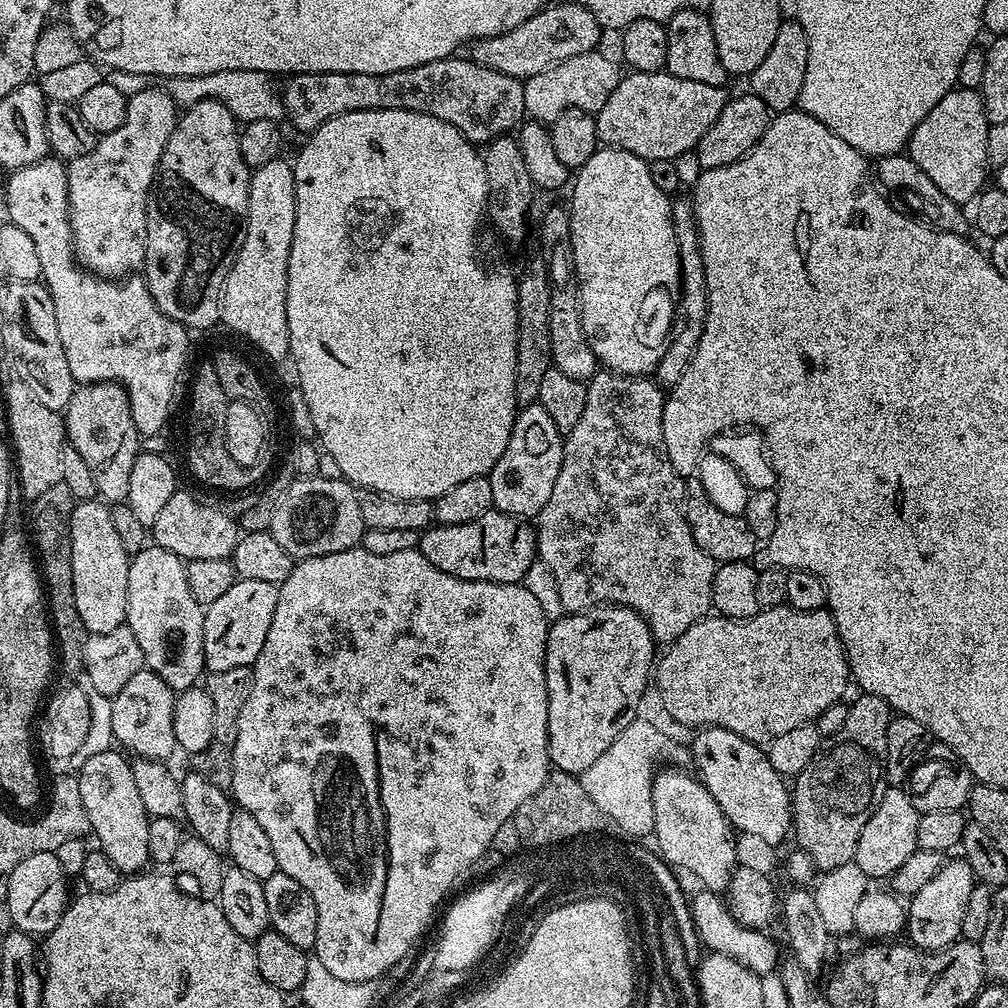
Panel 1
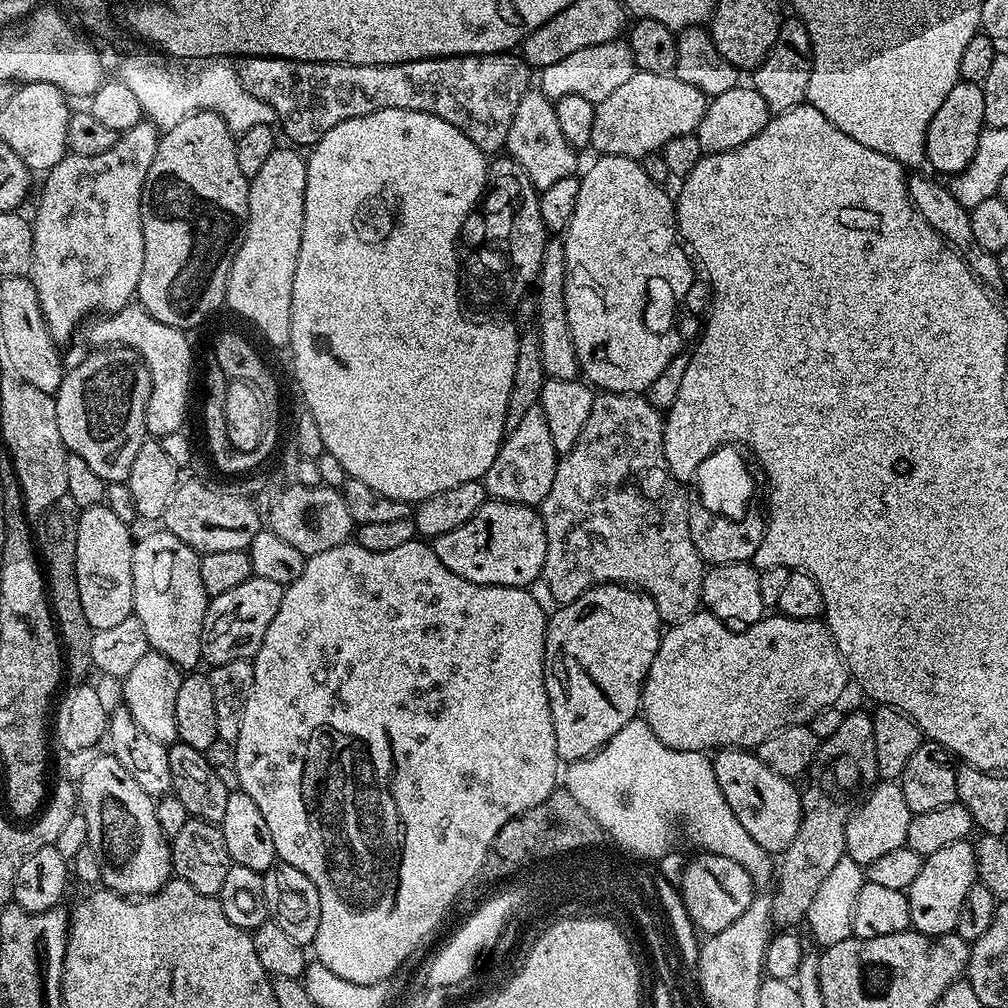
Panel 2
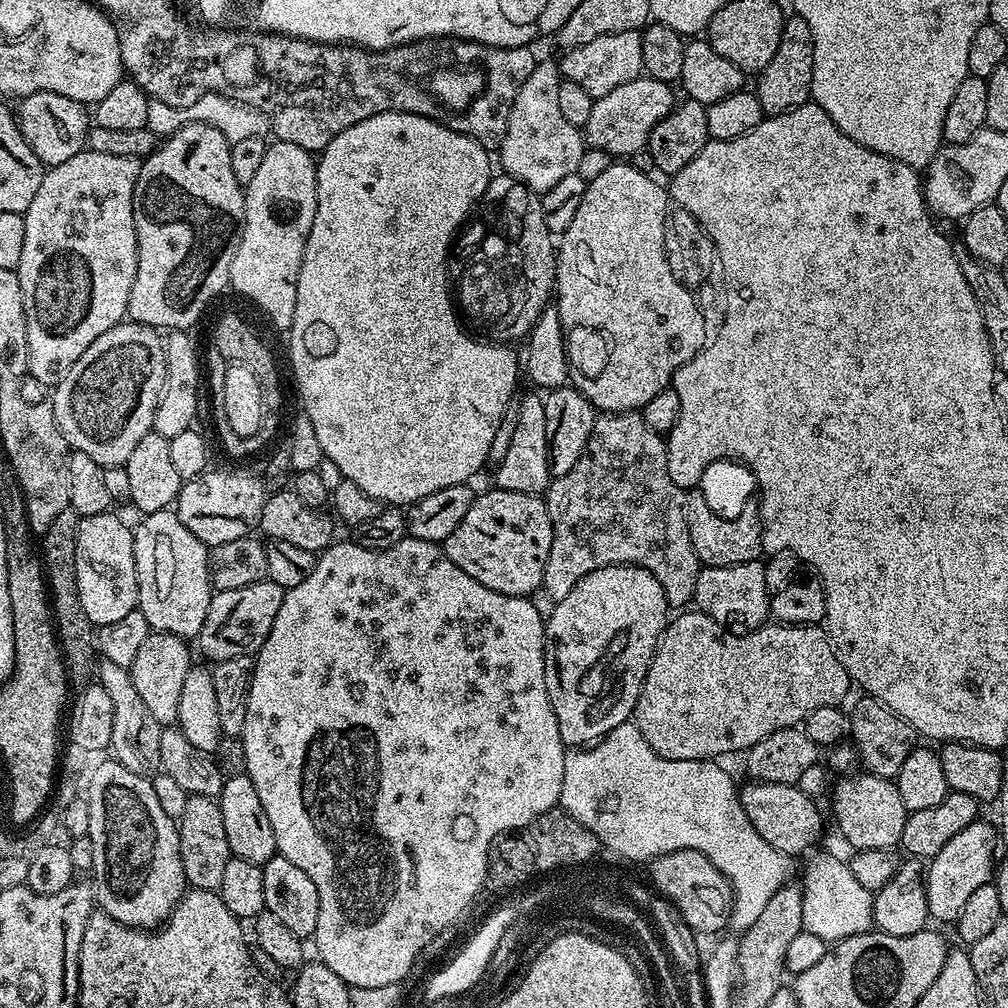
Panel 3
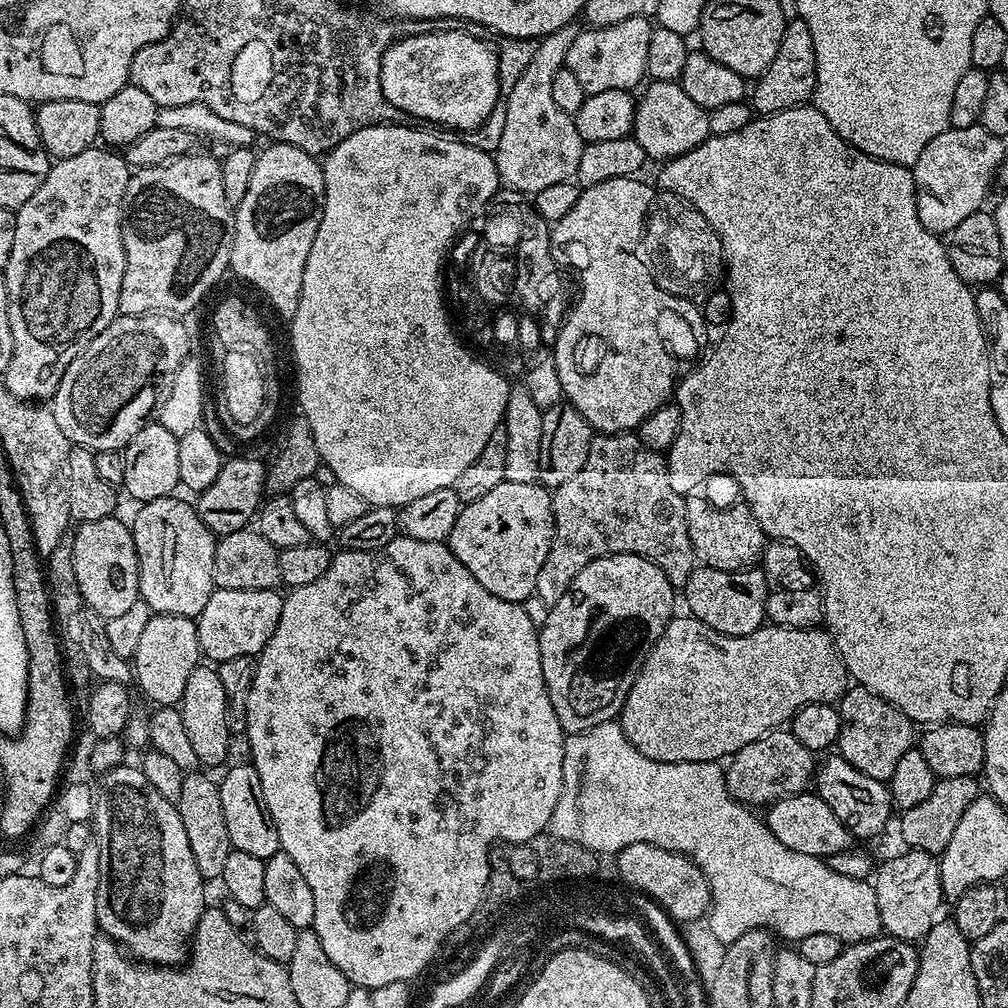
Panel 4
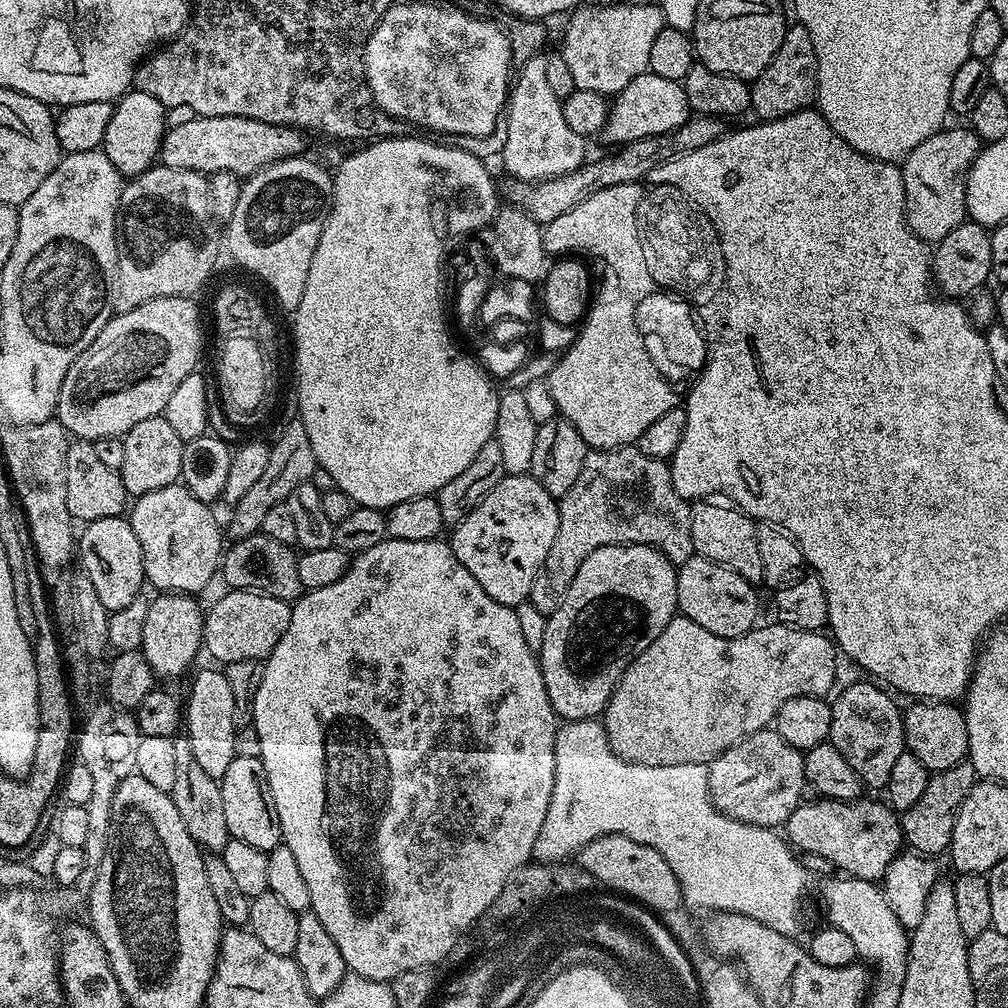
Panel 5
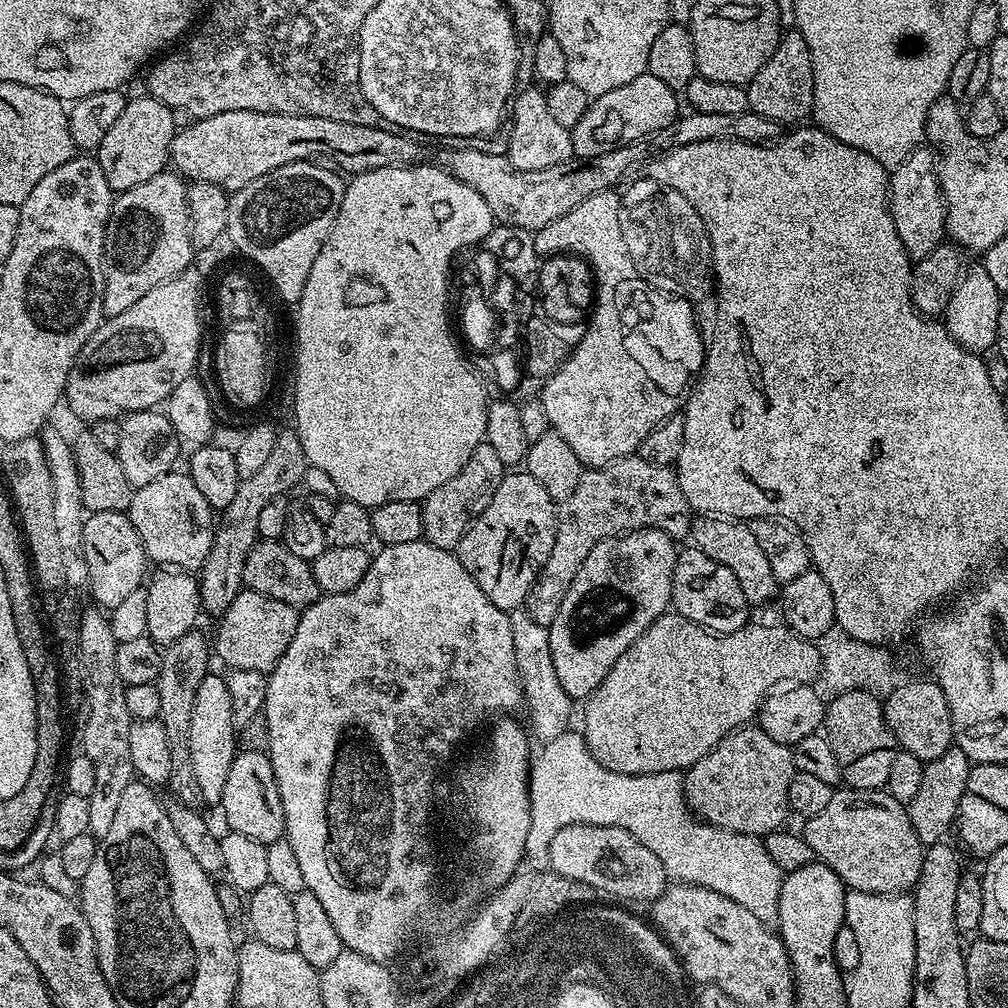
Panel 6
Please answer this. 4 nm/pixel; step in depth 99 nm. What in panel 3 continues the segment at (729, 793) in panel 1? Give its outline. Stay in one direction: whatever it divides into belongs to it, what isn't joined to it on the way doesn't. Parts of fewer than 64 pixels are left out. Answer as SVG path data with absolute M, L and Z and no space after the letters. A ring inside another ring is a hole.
M765 780L748 782L748 785L740 788L740 801L742 810L746 810L746 818L750 818L750 826L754 826L754 830L758 830L758 834L762 834L762 838L766 838L766 842L774 846L774 850L784 852L787 856L799 857L799 852L806 851L820 836L820 827L823 826L824 820L820 817L815 802L796 784L775 784Z

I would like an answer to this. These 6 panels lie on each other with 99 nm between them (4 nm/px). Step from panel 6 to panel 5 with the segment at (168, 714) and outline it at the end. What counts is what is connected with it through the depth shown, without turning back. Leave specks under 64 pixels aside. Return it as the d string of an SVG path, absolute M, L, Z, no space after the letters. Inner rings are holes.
M180 734L174 739L174 786L170 793L174 806L178 806L178 814L182 817L182 823L186 825L186 830L190 834L193 842L200 847L205 853L220 854L223 853L224 847L227 846L230 839L226 830L226 817L222 807L222 790L220 789L219 780L210 778L202 766L194 759L194 754L190 750L190 742L187 735Z

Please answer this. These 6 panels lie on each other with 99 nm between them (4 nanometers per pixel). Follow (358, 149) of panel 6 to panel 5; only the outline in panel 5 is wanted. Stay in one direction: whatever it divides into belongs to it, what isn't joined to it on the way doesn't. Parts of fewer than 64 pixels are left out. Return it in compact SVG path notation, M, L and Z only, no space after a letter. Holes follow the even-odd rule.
M195 116L190 122L182 122L182 126L168 128L164 134L164 141L160 143L158 160L163 167L181 168L211 174L213 172L229 172L241 178L261 172L268 164L285 160L291 156L304 156L305 133L298 128L287 128L270 122L258 122L254 118L241 116Z

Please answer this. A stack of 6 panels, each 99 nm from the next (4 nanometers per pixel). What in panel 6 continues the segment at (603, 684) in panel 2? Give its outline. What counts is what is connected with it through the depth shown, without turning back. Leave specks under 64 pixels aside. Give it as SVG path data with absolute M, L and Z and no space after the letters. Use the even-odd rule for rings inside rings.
M638 528L634 532L606 538L586 554L586 562L582 562L578 574L574 574L574 582L570 582L570 590L566 590L566 598L562 598L562 610L558 610L554 622L547 627L554 671L558 673L558 682L562 682L562 690L566 690L573 701L587 701L592 692L598 690L606 674L610 674L614 662L618 662L618 658L646 634L654 621L669 611L677 551L677 541L662 530Z

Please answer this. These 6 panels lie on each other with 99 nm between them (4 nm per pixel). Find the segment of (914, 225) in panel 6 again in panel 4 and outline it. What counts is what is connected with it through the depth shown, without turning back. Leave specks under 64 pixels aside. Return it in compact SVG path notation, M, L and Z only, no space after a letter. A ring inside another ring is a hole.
M978 122L965 128L947 128L922 154L918 154L918 162L911 165L912 177L916 183L916 209L918 218L926 230L937 234L951 234L954 226L962 222L962 218L970 218L970 214L981 211L985 207L984 199L988 196L988 183L995 181L998 169L1005 163L1005 141L1001 137L990 134Z

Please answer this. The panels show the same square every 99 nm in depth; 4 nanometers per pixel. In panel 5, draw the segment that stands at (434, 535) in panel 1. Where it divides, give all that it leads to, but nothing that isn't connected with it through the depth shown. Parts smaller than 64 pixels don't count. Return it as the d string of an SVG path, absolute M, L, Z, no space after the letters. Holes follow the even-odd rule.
M531 474L505 476L492 487L477 508L471 508L464 519L451 529L450 543L458 562L478 578L478 586L509 606L528 600L538 570L554 546L558 534L560 505Z

